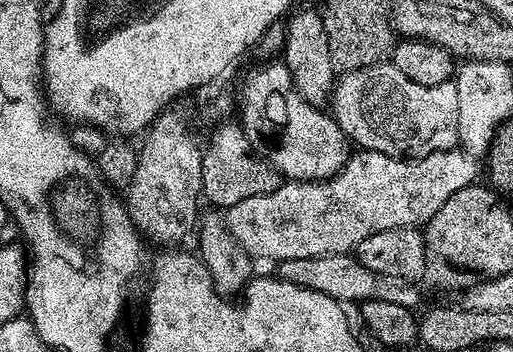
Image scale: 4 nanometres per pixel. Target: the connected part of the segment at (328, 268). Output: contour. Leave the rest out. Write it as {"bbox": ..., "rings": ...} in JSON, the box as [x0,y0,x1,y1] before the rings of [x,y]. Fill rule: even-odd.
{"bbox":[281,253,422,308],"rings":[[[353,253],[329,254],[319,258],[301,258],[281,263],[281,277],[287,282],[295,282],[298,286],[306,286],[309,290],[319,290],[343,304],[361,304],[368,300],[389,300],[391,304],[400,304],[418,308],[422,302],[422,294],[415,283],[408,278],[377,274],[368,268]]]}

